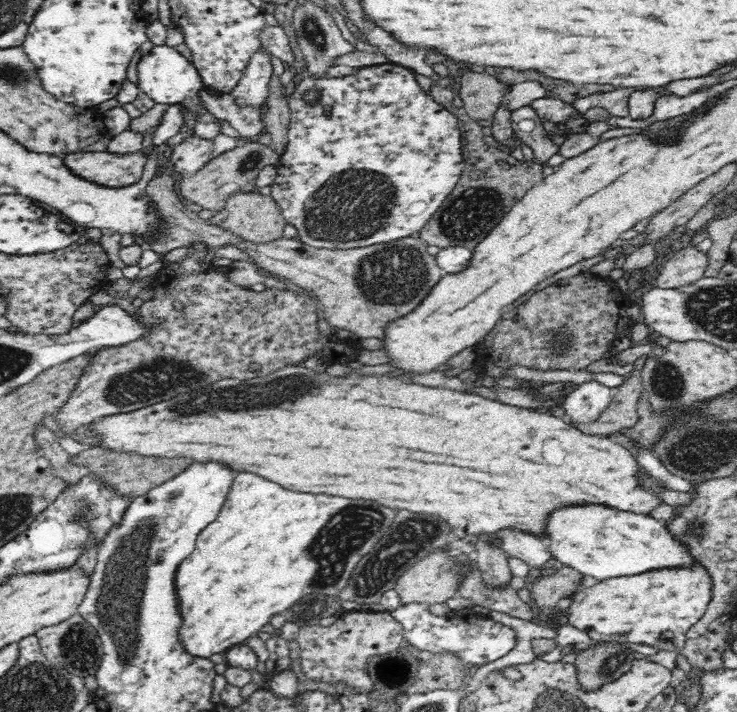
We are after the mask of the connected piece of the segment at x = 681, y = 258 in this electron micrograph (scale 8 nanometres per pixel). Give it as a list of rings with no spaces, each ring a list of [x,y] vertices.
[[[695,246],[680,249],[672,258],[664,262],[656,277],[658,288],[681,288],[704,278],[708,268],[708,256],[697,250]]]

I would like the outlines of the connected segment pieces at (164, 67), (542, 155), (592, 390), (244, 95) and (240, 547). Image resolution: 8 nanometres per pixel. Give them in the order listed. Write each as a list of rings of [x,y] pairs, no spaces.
[[[154,45],[150,52],[144,54],[137,63],[137,84],[139,91],[144,92],[153,102],[158,104],[180,104],[182,111],[188,112],[195,120],[194,134],[206,139],[214,139],[223,134],[224,122],[216,119],[204,105],[200,104],[200,90],[203,80],[198,69],[168,45]]]
[[[524,106],[512,111],[512,127],[522,144],[533,150],[534,160],[547,164],[558,153],[558,145],[547,139],[543,122],[532,106]]]
[[[596,381],[571,387],[562,398],[565,419],[570,423],[595,421],[611,405],[614,392],[614,389]]]
[[[261,46],[250,59],[231,96],[238,105],[260,108],[271,94],[272,58],[270,51]]]
[[[240,472],[232,484],[232,490],[228,492],[220,514],[214,522],[203,528],[198,535],[194,552],[190,557],[183,560],[178,567],[176,574],[176,593],[180,595],[180,611],[184,621],[180,627],[180,642],[184,643],[186,652],[194,656],[210,656],[223,654],[235,645],[246,643],[250,637],[266,626],[270,619],[276,614],[283,614],[288,611],[296,602],[299,602],[308,594],[326,594],[326,596],[338,595],[350,581],[354,574],[354,569],[360,559],[374,548],[374,545],[392,526],[396,510],[386,508],[382,504],[374,504],[370,500],[348,500],[340,496],[326,496],[326,494],[302,494],[302,492],[292,492],[286,490],[258,474],[252,472]]]

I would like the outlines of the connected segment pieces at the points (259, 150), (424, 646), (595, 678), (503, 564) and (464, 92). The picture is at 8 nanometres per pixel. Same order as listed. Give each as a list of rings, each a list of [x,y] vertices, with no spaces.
[[[256,139],[242,140],[236,148],[220,154],[204,166],[198,173],[185,176],[180,182],[180,195],[186,202],[197,203],[206,210],[222,210],[230,194],[238,190],[252,191],[255,189],[255,180],[264,166],[276,166],[280,157],[274,147],[258,143]]]
[[[425,603],[401,605],[391,616],[403,626],[403,636],[416,650],[430,650],[444,654],[454,652],[454,659],[460,658],[464,664],[483,665],[507,655],[516,646],[516,632],[512,628],[488,620],[474,610],[457,611],[450,616],[434,616]]]
[[[620,643],[592,645],[576,655],[576,679],[584,691],[597,691],[626,674],[634,659],[635,652]]]
[[[477,535],[477,542],[474,544],[476,551],[473,556],[480,572],[480,577],[482,577],[482,581],[489,590],[508,588],[513,576],[510,565],[508,564],[508,554],[501,547],[492,547],[488,543],[488,540],[490,540],[490,535]]]
[[[468,70],[459,79],[460,97],[464,101],[462,112],[480,127],[490,127],[496,110],[508,94],[509,87],[488,73],[472,70]]]

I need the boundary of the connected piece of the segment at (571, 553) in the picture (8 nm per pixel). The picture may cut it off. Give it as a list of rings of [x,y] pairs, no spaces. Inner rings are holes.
[[[602,506],[560,508],[552,512],[545,534],[557,564],[575,568],[591,581],[701,565],[666,523],[640,513],[616,512]]]

